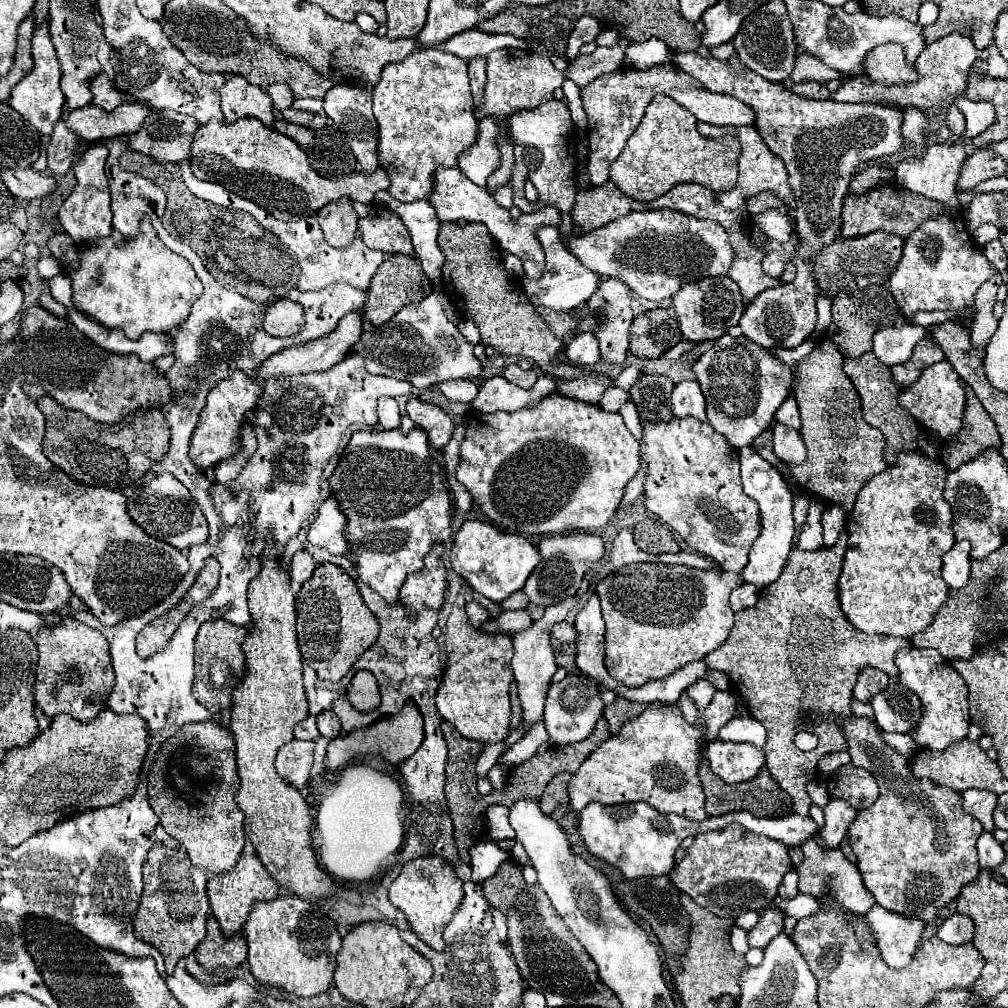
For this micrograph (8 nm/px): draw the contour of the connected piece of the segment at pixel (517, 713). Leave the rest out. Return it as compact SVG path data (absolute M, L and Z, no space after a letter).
M517 682L511 684L511 706L513 706L513 714L511 714L511 730L517 728L521 724L521 716L523 716L523 710L521 710L521 702L519 702L519 694L517 694Z

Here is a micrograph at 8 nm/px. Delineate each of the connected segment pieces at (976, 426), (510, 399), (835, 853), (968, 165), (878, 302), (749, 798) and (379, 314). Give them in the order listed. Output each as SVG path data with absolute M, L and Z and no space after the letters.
M965 386L965 396L967 396L967 404L965 404L961 434L957 434L953 442L945 442L941 452L941 460L949 470L955 470L963 462L975 458L981 450L987 450L991 446L995 448L1001 446L1001 438L995 428L995 422L985 412L985 408L981 406L981 402L977 400L977 396L969 386Z
M493 376L479 386L479 394L473 400L477 412L517 412L525 406L537 406L541 398L555 392L555 380L551 376L539 376L533 388L525 390L511 384L505 376Z
M813 836L811 840L807 840L801 846L805 852L805 860L795 868L799 874L799 892L807 892L815 898L829 894L843 908L857 912L857 914L865 914L875 904L875 898L869 894L869 890L865 890L865 884L863 884L863 878L861 878L857 866L851 864L839 848L837 850L823 850L817 842L819 842L819 836Z
M979 148L973 156L969 156L965 160L965 166L961 170L961 178L957 182L959 190L967 190L967 192L959 194L959 202L961 202L963 212L967 210L969 200L975 194L975 192L971 192L971 188L975 184L989 180L989 178L995 178L995 176L1001 176L1005 172L1007 172L1007 160L1001 158L999 154L993 154L993 150L989 150L989 148Z
M871 284L855 294L839 294L833 300L833 322L829 324L825 336L839 346L839 352L845 358L857 358L871 350L873 334L881 328L889 328L899 318L899 306L893 294L879 284Z
M701 758L701 766L699 766L699 778L701 778L701 786L703 792L707 796L707 804L705 810L709 816L723 816L729 812L751 812L753 816L759 818L783 818L793 814L793 802L789 796L785 796L785 792L781 790L781 786L777 786L777 782L773 782L773 776L769 774L767 766L763 766L763 770L749 782L741 782L741 784L725 784L721 778L717 778L711 770L709 770L709 762L705 758Z
M389 254L389 256L385 256L385 262L377 268L377 272L371 280L363 314L373 326L381 326L381 324L389 322L401 310L401 306L417 304L423 298L427 298L429 292L433 292L433 284L429 284L425 272L421 270L421 262L417 262L417 256Z

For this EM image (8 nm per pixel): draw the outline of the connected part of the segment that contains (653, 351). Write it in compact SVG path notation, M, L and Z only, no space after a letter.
M651 310L637 316L629 330L629 350L641 360L659 358L669 348L683 342L677 320L669 310Z

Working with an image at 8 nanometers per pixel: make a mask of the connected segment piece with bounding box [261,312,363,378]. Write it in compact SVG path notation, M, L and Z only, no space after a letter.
M351 312L345 318L341 318L341 322L335 328L335 332L331 332L327 338L309 342L305 346L293 346L293 348L287 348L287 350L277 352L271 358L267 358L267 362L263 362L263 366L261 366L261 376L269 378L269 376L279 376L279 374L289 376L289 374L307 374L307 372L327 370L333 364L341 362L349 354L349 350L353 348L353 344L359 340L361 332L363 332L363 314Z

